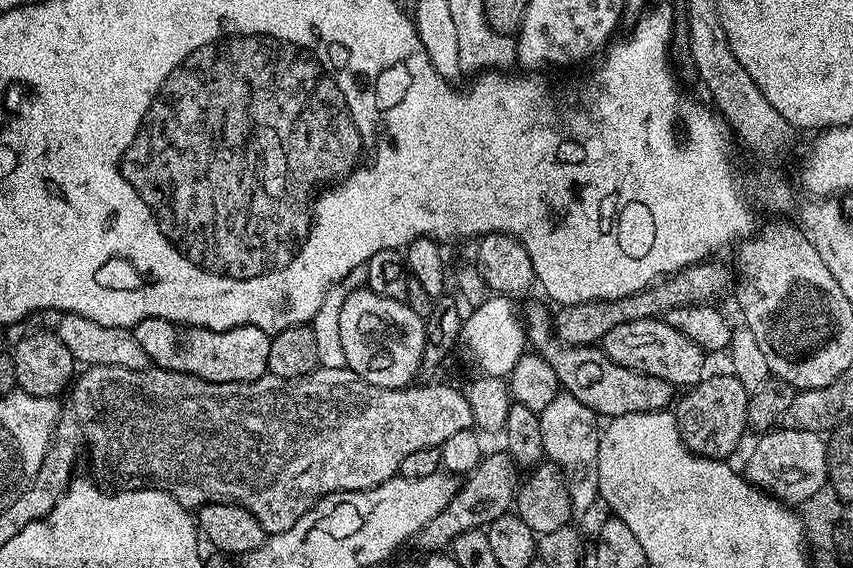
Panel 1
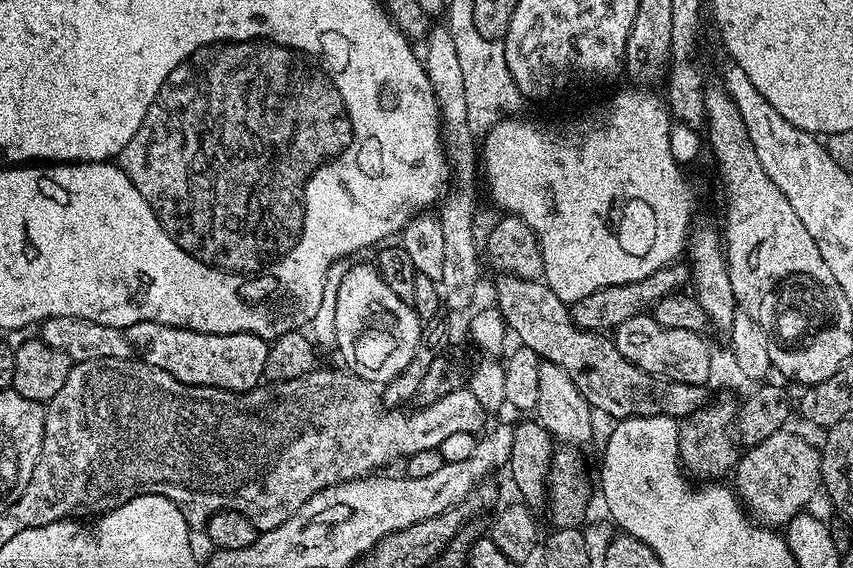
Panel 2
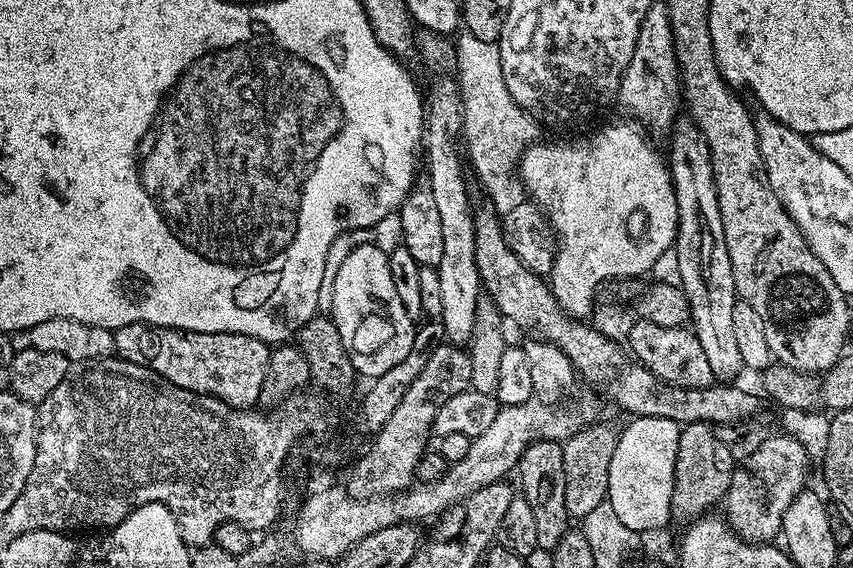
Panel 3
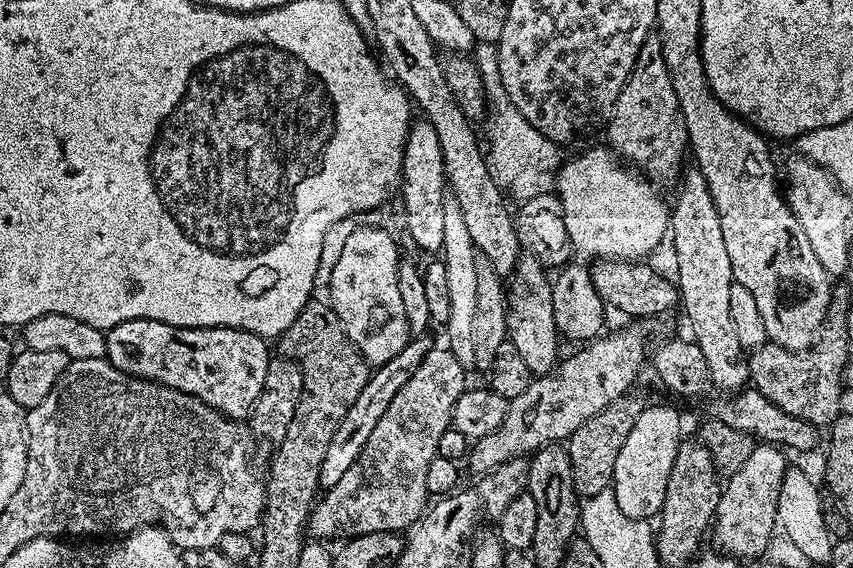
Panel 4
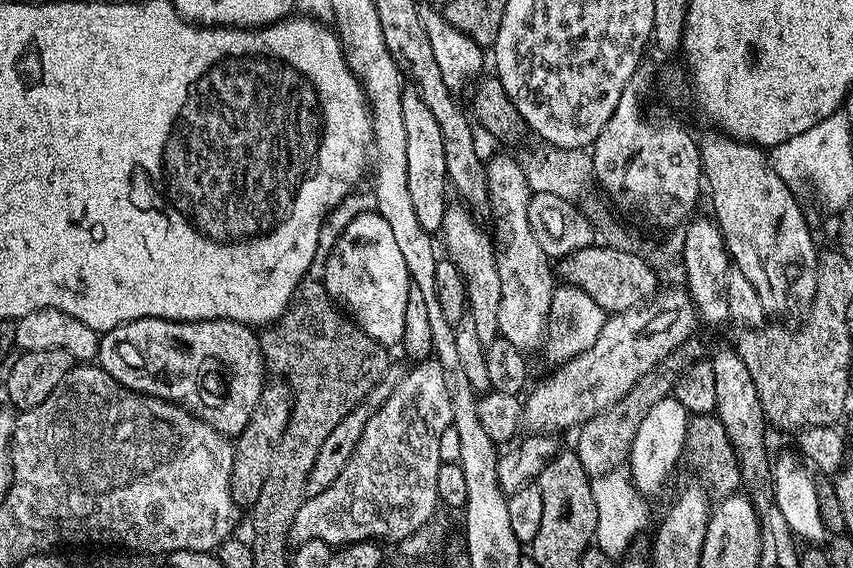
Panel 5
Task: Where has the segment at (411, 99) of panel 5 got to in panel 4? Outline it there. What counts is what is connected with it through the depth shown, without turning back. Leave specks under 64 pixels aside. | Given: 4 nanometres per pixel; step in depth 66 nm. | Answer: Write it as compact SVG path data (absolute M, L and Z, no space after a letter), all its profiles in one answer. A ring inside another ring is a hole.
M417 119L409 127L400 167L399 192L400 200L404 203L404 224L409 236L422 251L432 252L428 254L439 253L444 246L442 237L446 226L446 206L444 205L446 177L442 158L442 142L438 142L438 134L429 120Z

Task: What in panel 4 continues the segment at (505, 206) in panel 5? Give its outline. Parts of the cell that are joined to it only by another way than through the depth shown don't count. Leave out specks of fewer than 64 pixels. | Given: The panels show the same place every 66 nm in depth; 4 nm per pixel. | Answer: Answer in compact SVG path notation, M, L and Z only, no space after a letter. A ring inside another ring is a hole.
M531 254L521 255L506 288L508 294L508 340L518 350L518 354L522 354L526 366L530 366L533 377L548 375L555 369L558 357L561 355L562 340L554 322L552 284L550 276L548 280L547 274L549 275L546 266L538 257Z

